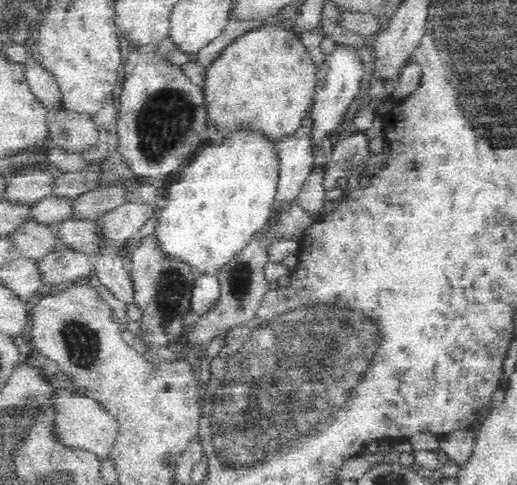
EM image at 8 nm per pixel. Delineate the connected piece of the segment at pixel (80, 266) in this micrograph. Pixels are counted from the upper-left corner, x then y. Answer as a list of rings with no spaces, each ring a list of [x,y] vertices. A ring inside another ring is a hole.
[[[68,246],[57,247],[52,253],[36,260],[43,285],[63,288],[75,282],[85,281],[94,270],[93,258]]]

